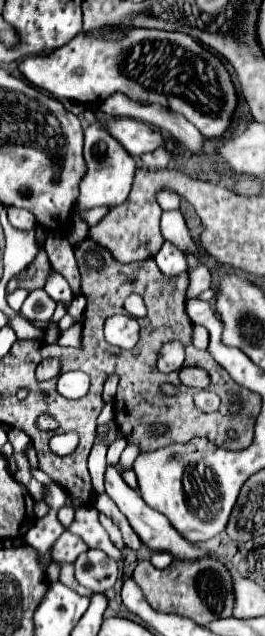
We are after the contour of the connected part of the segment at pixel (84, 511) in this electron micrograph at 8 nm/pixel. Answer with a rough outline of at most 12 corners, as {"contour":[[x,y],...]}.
{"contour":[[80,506],[68,526],[90,548],[124,562],[94,506]]}

